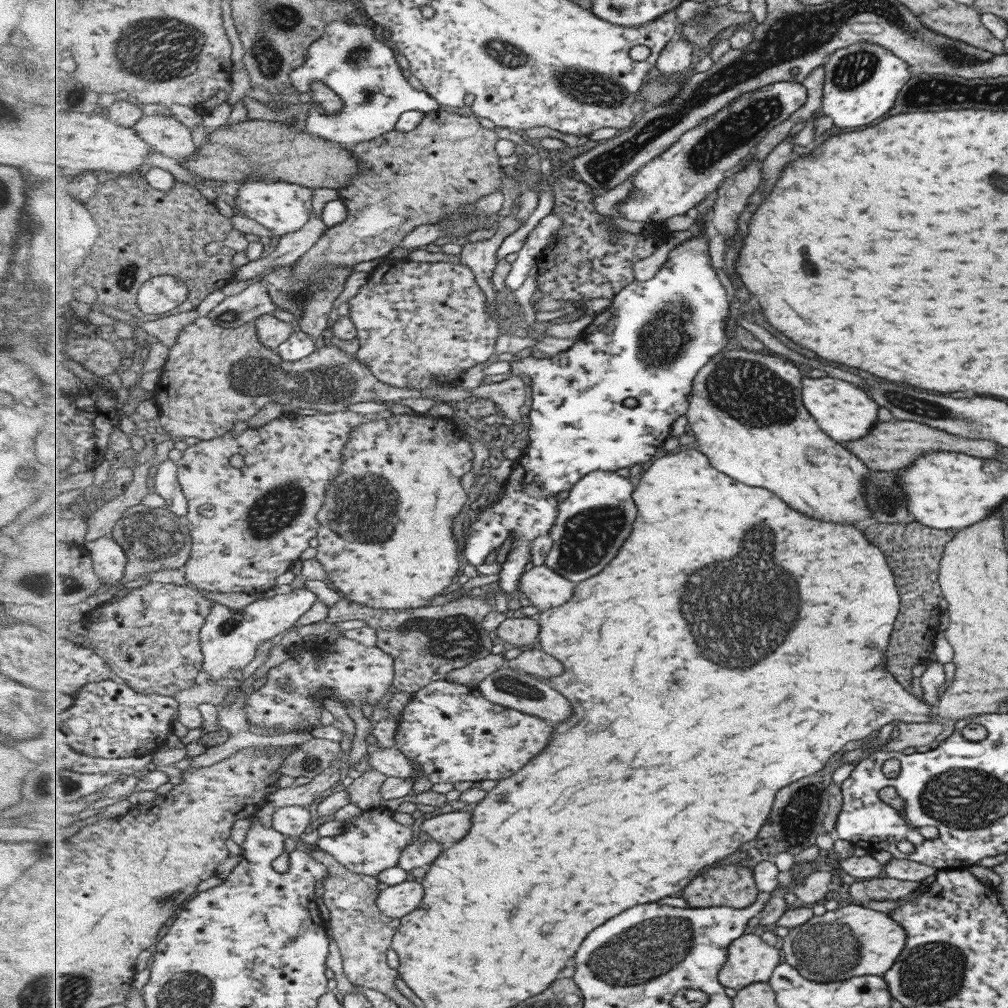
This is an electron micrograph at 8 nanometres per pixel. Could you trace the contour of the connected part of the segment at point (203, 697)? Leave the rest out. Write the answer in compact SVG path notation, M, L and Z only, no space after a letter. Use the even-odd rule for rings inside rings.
M203 669L196 678L194 686L175 694L180 704L178 720L189 729L200 728L203 718L199 712L199 706L201 704L221 704L225 696L229 695L229 689L237 685L239 685L239 680L233 678L223 678L221 685L211 682L207 677L207 672Z

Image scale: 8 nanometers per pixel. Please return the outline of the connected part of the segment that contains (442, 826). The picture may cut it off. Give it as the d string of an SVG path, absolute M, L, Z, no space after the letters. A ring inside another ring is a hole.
M451 812L424 820L421 831L431 835L441 844L451 845L467 837L474 826L474 816L469 812Z

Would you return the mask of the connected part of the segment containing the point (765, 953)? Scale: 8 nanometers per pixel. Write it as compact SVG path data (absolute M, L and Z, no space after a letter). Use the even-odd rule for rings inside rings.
M747 933L733 941L729 947L729 958L727 964L721 969L720 981L726 987L733 988L735 991L744 989L746 986L752 985L759 981L770 981L776 968L783 962L785 956L781 956L783 949L777 949L768 942L761 939L761 935Z

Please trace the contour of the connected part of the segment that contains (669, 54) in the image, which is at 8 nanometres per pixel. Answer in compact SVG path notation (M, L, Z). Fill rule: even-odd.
M682 35L677 36L661 52L656 71L665 74L665 76L691 72L693 49L695 46L691 42L687 42Z

